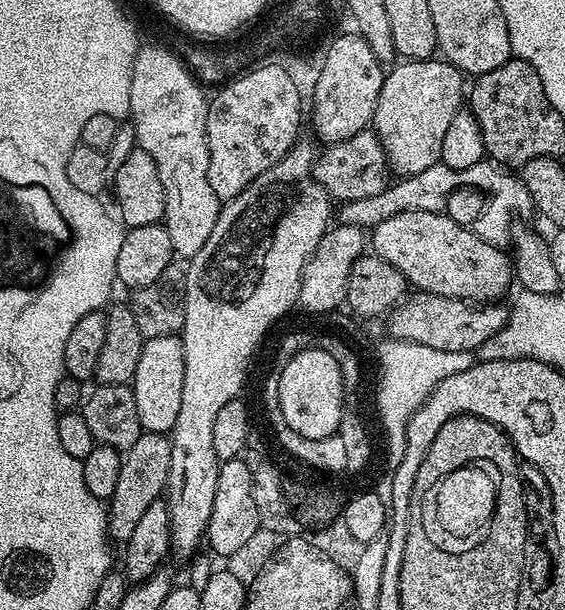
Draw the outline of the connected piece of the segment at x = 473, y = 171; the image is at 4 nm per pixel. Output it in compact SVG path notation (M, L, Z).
M483 160L472 164L472 168L448 168L441 161L432 168L424 168L424 172L407 174L391 181L384 192L376 192L376 196L364 196L364 200L352 200L341 203L341 221L348 226L360 226L373 228L384 224L391 216L399 215L400 212L436 212L447 213L450 201L454 198L457 190L466 190L469 186L475 186L482 193L482 203L474 214L474 219L468 222L476 236L480 236L485 242L499 248L506 248L512 242L512 227L510 217L513 214L526 214L532 210L532 201L528 188L522 183L521 177L501 165L490 160Z

